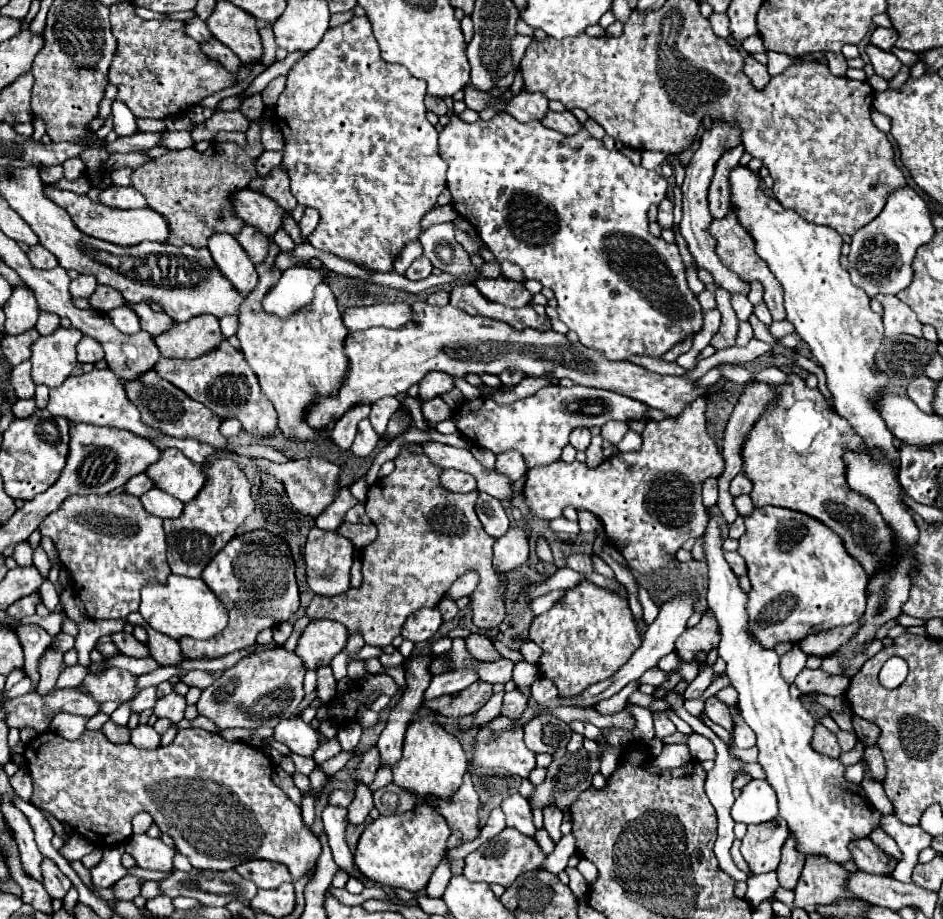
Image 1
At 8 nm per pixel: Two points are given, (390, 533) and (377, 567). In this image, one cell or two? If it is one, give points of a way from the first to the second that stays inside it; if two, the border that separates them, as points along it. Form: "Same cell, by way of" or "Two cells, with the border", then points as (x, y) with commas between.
Same cell, by way of (387, 550)

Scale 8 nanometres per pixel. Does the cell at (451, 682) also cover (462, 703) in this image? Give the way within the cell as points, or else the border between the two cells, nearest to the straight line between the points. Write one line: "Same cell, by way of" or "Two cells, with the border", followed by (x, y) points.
Two cells, with the border (459, 692), (467, 688), (467, 686), (474, 684), (477, 680), (480, 679)

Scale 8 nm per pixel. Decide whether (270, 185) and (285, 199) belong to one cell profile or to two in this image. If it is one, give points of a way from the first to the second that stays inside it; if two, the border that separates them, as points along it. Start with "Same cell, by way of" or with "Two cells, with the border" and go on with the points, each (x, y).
Same cell, by way of (275, 194)

